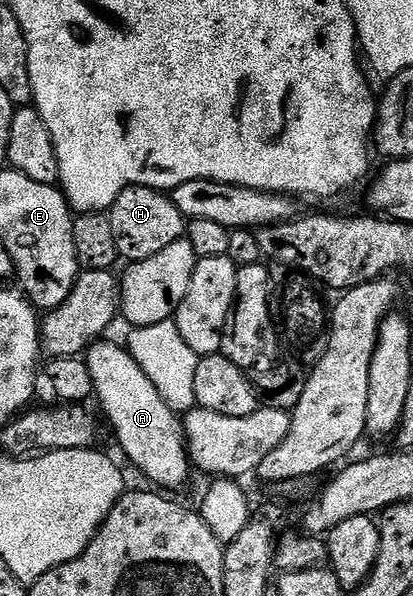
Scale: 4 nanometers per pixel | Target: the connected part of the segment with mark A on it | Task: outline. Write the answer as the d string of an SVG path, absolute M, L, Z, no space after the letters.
M97 341L88 348L86 352L86 362L90 369L90 377L94 377L94 399L95 402L100 402L100 407L104 410L104 415L108 418L108 423L112 426L113 431L116 433L116 439L120 442L122 450L128 454L128 459L149 479L152 484L160 489L168 489L164 487L180 487L188 479L188 471L190 472L190 460L188 457L188 449L184 441L184 429L181 420L178 418L177 412L170 405L166 405L166 401L162 401L162 393L158 393L158 389L154 389L154 381L150 381L150 377L146 377L144 367L138 365L138 361L134 361L134 357L128 352L127 346L116 343L104 343L108 341Z

